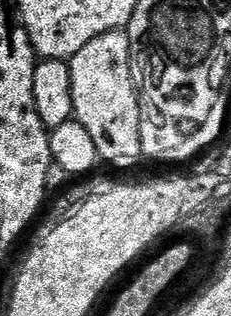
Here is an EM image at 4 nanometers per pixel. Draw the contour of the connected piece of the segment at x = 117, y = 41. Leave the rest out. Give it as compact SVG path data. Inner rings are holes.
M125 29L104 32L96 36L96 40L88 40L69 63L74 118L88 128L99 159L118 166L136 165L142 158L142 121L130 67L130 41Z

